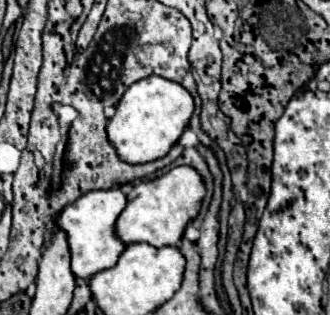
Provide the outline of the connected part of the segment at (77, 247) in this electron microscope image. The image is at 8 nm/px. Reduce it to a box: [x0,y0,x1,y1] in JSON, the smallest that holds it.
[56,187,126,279]

